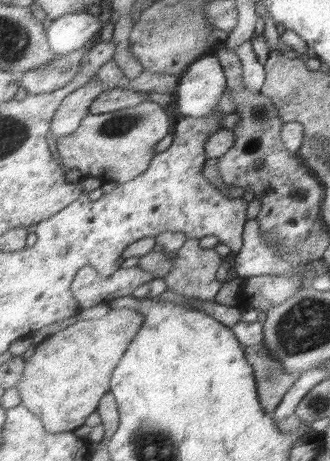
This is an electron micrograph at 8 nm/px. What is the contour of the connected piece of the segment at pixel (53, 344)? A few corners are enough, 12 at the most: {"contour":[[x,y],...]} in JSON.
{"contour":[[110,308],[44,338],[20,404],[52,434],[112,392],[146,314]]}

